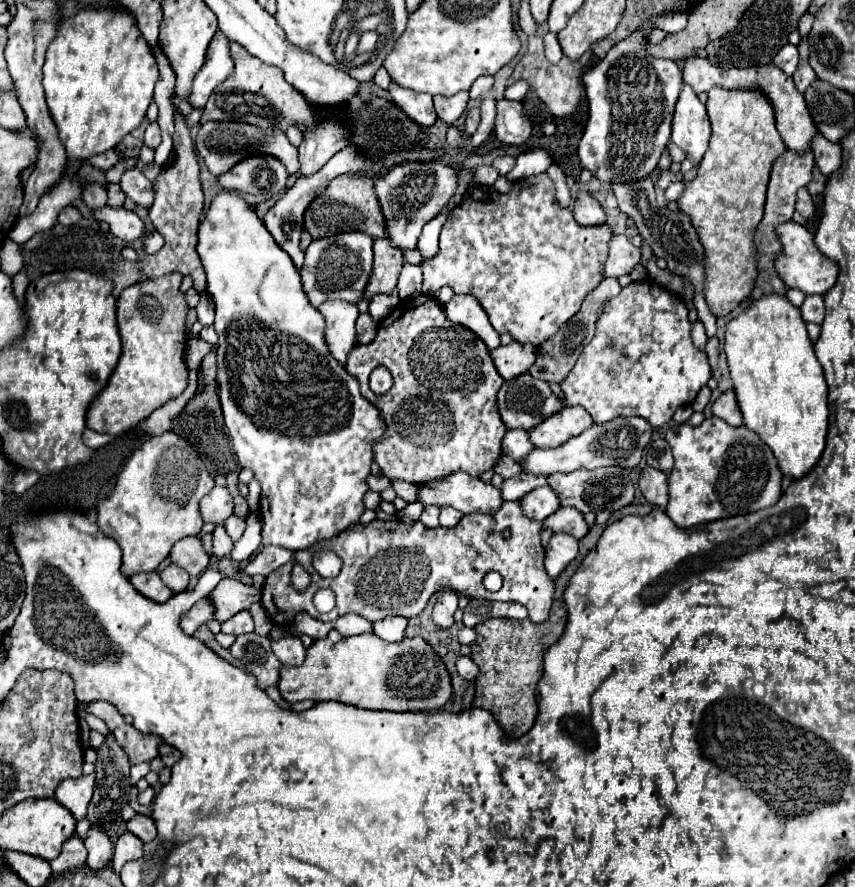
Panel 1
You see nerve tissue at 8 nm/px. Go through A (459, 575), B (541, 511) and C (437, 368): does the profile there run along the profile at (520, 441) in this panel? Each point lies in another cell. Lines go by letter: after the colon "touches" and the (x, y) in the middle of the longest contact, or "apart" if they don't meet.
A: apart
B: apart
C: touches (501, 441)

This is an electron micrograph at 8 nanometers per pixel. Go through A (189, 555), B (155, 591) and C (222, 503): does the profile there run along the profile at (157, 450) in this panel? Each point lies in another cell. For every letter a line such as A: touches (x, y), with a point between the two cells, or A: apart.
A: touches (180, 539)
B: touches (142, 571)
C: touches (199, 502)

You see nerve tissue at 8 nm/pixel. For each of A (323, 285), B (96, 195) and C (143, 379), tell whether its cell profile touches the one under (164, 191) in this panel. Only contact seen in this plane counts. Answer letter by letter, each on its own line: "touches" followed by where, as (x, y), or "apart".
A: apart
B: apart
C: touches (165, 274)

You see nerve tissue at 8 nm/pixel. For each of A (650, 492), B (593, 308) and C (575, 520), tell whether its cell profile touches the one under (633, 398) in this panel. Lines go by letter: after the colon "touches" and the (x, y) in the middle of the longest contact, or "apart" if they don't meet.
A: apart
B: touches (592, 337)
C: apart

